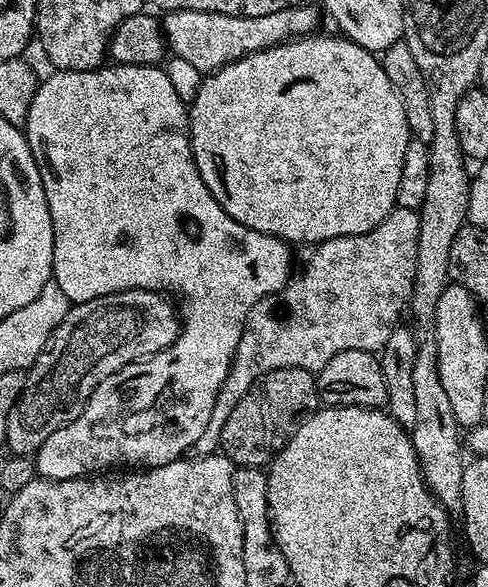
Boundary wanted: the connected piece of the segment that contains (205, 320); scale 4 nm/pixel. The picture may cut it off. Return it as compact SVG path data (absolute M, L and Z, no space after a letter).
M104 64L97 70L55 70L46 79L40 81L39 87L35 90L33 100L29 104L29 116L25 123L25 133L27 143L33 152L33 160L39 169L41 176L41 184L45 188L45 200L49 200L49 216L53 220L53 268L51 273L56 286L61 288L61 292L65 292L65 296L75 304L78 302L88 302L94 298L100 298L102 294L116 294L122 290L158 290L160 292L170 292L172 295L180 294L183 297L183 306L181 302L181 329L174 345L162 350L159 354L152 354L151 357L143 359L141 362L134 362L125 368L121 368L113 376L106 378L101 384L97 384L97 388L89 396L89 400L85 404L85 408L72 420L69 424L65 424L61 428L57 428L57 432L53 432L53 436L49 436L49 440L45 440L45 444L41 444L41 448L35 451L33 461L35 463L35 472L38 477L48 478L49 480L69 480L70 478L81 478L84 476L94 475L96 472L106 471L108 468L150 468L153 466L164 466L170 462L176 462L179 458L184 457L188 453L190 446L195 446L203 438L203 433L208 433L211 417L213 416L213 408L217 400L217 392L221 388L221 384L225 384L227 373L231 370L231 361L235 355L237 344L241 340L241 332L243 326L247 322L247 314L254 306L259 303L262 298L267 298L271 294L276 294L281 287L286 286L293 277L293 269L291 270L291 250L292 247L283 239L275 235L262 234L253 228L245 228L245 224L237 224L237 220L233 220L233 216L229 216L229 212L225 212L225 208L221 208L221 204L217 204L217 200L213 200L213 192L209 192L209 188L205 188L205 180L201 180L201 172L197 172L197 164L193 160L193 152L191 151L191 129L187 127L187 119L189 117L188 103L183 102L174 90L173 84L169 80L166 69L154 66L120 66L118 64Z

